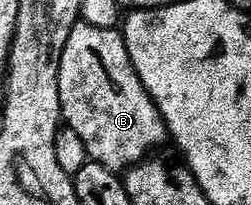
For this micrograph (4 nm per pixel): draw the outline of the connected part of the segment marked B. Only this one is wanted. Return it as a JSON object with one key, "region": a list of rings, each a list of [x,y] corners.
{"region":[[[85,20],[75,22],[72,32],[68,32],[68,40],[64,40],[64,52],[60,56],[58,69],[58,87],[62,122],[70,126],[72,132],[77,132],[80,140],[84,140],[86,157],[91,162],[98,162],[115,172],[125,172],[134,163],[143,161],[151,152],[157,151],[154,149],[162,141],[167,141],[164,120],[148,96],[144,84],[140,84],[140,76],[136,76],[136,68],[132,68],[128,48],[115,27],[113,30],[110,26],[97,26]]]}

